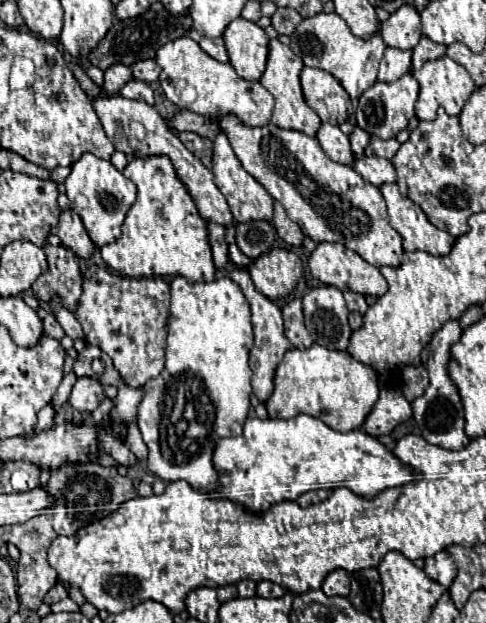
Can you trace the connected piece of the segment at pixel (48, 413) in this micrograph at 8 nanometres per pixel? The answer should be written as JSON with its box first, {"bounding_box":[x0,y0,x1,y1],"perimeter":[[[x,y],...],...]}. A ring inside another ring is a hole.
{"bounding_box":[35,403,55,433],"perimeter":[[[47,403],[47,405],[39,411],[39,421],[37,421],[35,431],[39,433],[39,431],[45,431],[45,429],[53,427],[53,415],[55,415],[55,409],[53,409],[51,403]]]}

